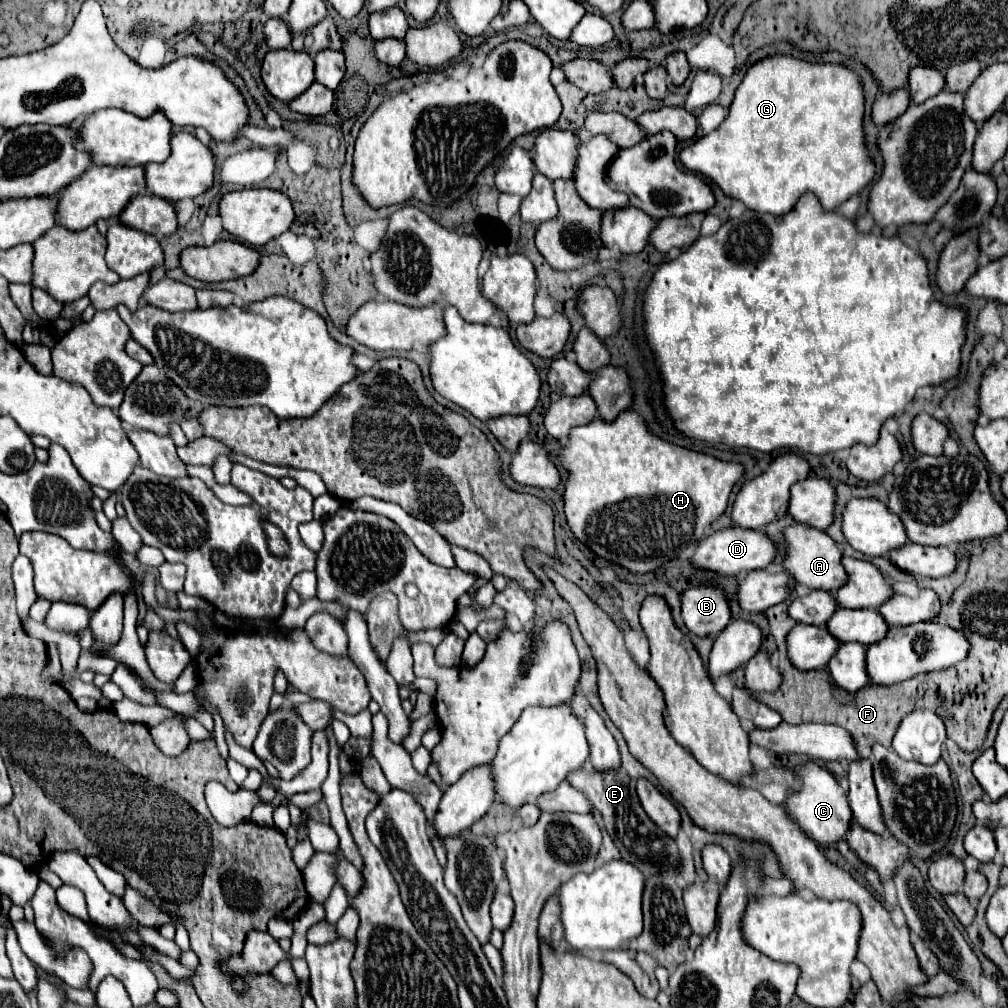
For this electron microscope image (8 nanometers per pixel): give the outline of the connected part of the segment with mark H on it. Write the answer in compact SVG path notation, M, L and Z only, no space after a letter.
M626 410L616 420L592 420L570 432L570 442L562 450L562 464L570 472L564 492L564 512L574 536L598 556L644 574L674 560L682 550L704 538L704 530L726 510L734 484L744 476L744 466L724 462L704 452L680 448L662 440L646 428L646 420L636 410Z

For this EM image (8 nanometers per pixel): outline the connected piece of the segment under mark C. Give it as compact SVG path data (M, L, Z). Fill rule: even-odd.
M812 762L806 764L804 768L800 768L798 774L802 776L802 786L800 786L798 792L794 792L788 798L788 802L786 802L788 812L796 818L800 828L806 834L810 834L818 844L834 846L836 842L844 840L846 832L850 830L852 810L850 810L850 804L848 804L848 796L844 794L844 790L840 788L836 778L828 770L812 764Z

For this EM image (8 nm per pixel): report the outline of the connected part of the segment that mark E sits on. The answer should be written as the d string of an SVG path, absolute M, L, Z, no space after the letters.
M582 768L576 772L570 772L568 776L570 784L584 792L584 796L592 802L592 806L602 814L604 826L608 834L612 836L616 848L622 854L622 860L628 860L632 866L636 866L644 876L658 876L668 870L680 868L680 850L676 842L670 836L664 836L656 824L646 816L646 812L640 806L640 800L636 796L636 782L628 778L628 774L620 770L610 770L610 772L592 772L586 774Z

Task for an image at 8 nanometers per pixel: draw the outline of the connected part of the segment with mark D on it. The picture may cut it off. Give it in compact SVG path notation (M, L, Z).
M730 526L724 530L718 530L704 538L698 544L698 550L692 556L692 562L698 568L706 568L712 572L718 572L722 576L738 576L740 572L748 570L758 570L766 568L778 554L778 546L770 540L770 536L762 530L750 530L750 528L740 528L740 526Z

